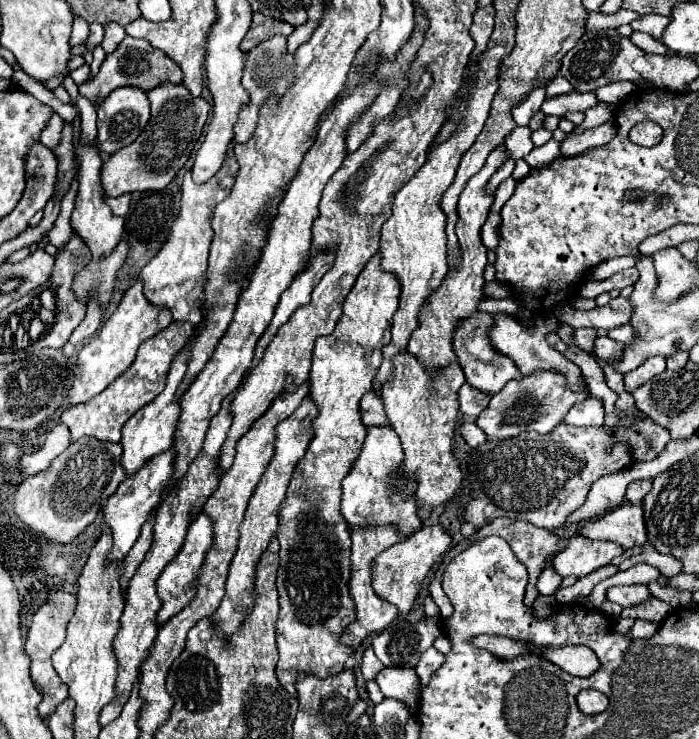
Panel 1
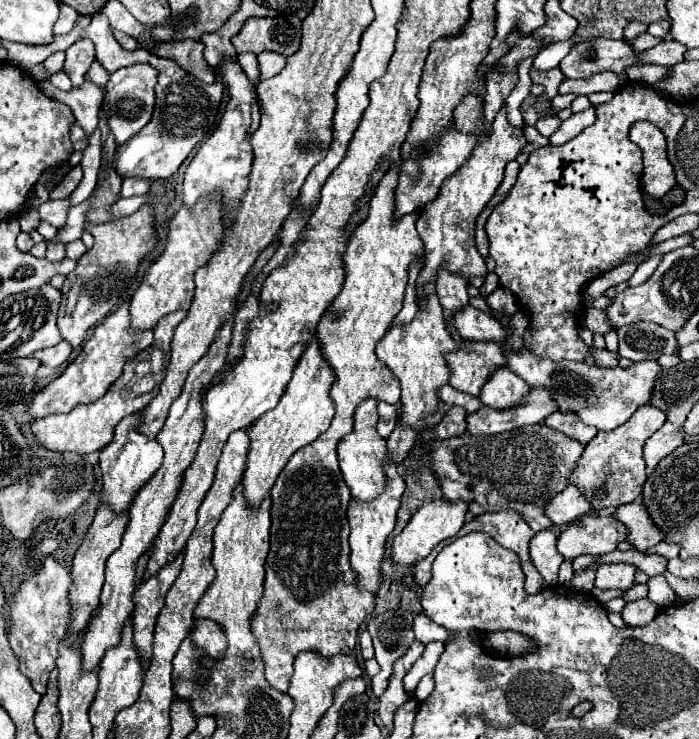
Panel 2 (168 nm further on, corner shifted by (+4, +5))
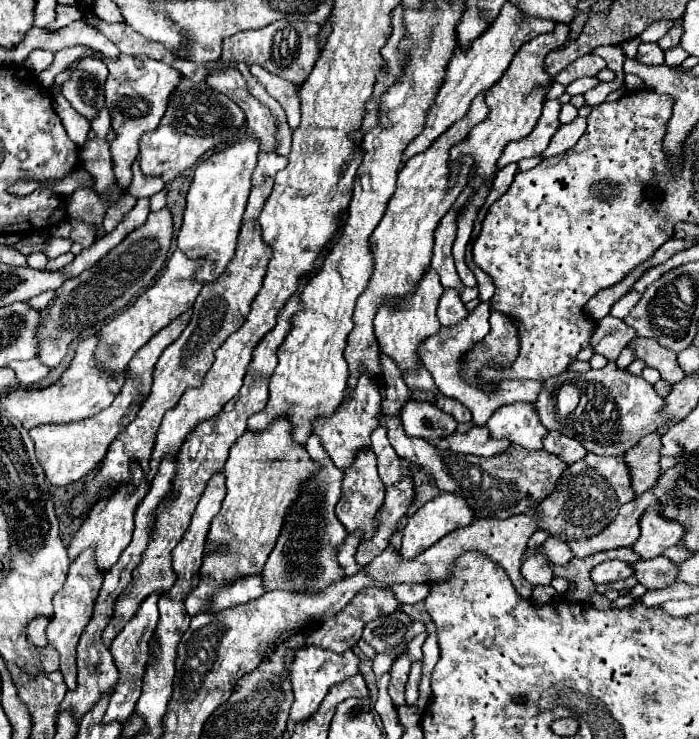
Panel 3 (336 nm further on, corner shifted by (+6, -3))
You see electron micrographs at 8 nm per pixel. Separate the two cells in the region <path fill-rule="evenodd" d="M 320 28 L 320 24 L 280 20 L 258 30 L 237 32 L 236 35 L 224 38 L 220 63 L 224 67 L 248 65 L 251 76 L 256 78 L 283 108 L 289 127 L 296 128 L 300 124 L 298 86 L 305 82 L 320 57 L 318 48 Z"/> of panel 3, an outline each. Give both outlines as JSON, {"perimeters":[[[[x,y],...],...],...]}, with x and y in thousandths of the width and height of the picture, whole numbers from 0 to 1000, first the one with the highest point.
{"perimeters":[[[[401,27],[369,38],[351,41],[338,47],[320,51],[315,85],[320,91],[366,87],[379,92],[388,100],[429,116],[448,95],[451,84],[458,77],[455,65],[455,45],[459,34],[432,28]]],[[[366,87],[355,88],[355,95],[379,118],[379,122],[388,131],[393,133],[411,156],[413,172],[423,173],[429,168],[429,134],[426,129],[426,116],[413,110],[388,100],[379,92]]]]}

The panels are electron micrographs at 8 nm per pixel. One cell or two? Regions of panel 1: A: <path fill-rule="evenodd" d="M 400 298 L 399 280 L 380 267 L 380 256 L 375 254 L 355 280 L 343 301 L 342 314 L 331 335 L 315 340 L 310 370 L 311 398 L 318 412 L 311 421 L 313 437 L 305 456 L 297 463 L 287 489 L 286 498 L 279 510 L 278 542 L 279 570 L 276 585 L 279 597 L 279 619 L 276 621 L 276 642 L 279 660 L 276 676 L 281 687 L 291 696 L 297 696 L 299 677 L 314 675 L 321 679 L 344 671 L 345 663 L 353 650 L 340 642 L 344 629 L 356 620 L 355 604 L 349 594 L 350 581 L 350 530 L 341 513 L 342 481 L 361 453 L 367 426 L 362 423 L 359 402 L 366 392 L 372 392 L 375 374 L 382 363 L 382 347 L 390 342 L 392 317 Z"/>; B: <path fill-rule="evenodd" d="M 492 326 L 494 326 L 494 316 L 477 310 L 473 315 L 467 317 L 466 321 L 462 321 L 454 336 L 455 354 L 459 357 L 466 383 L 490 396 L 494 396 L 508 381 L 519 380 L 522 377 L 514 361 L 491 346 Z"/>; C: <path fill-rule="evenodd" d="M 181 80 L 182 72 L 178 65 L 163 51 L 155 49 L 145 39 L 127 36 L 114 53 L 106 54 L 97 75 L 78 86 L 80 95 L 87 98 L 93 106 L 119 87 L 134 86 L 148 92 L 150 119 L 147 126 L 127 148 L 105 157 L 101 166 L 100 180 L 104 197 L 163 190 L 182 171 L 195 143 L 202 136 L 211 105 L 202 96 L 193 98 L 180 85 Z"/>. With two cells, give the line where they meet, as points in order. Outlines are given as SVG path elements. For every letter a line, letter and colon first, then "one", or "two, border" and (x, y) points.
A: one
B: one
C: two, border (179, 84), (167, 81), (148, 92)

